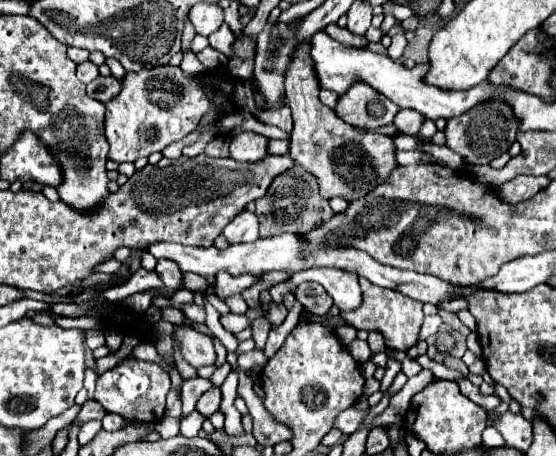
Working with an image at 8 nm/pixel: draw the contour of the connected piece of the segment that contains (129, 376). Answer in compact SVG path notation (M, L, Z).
M129 357L97 377L95 401L99 401L105 411L119 413L127 421L157 421L165 415L165 395L169 387L171 379L161 365Z

